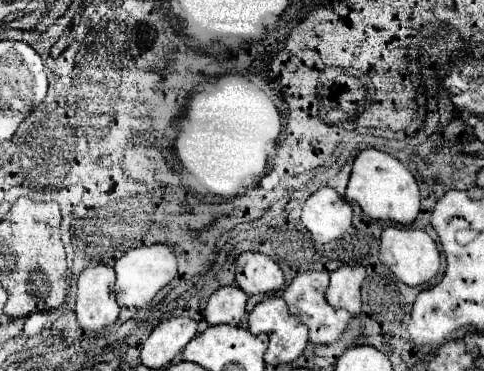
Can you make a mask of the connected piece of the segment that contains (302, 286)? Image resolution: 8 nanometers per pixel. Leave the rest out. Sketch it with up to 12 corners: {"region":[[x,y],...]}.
{"region":[[327,272],[299,274],[283,292],[313,344],[333,344],[351,320],[325,300]]}

